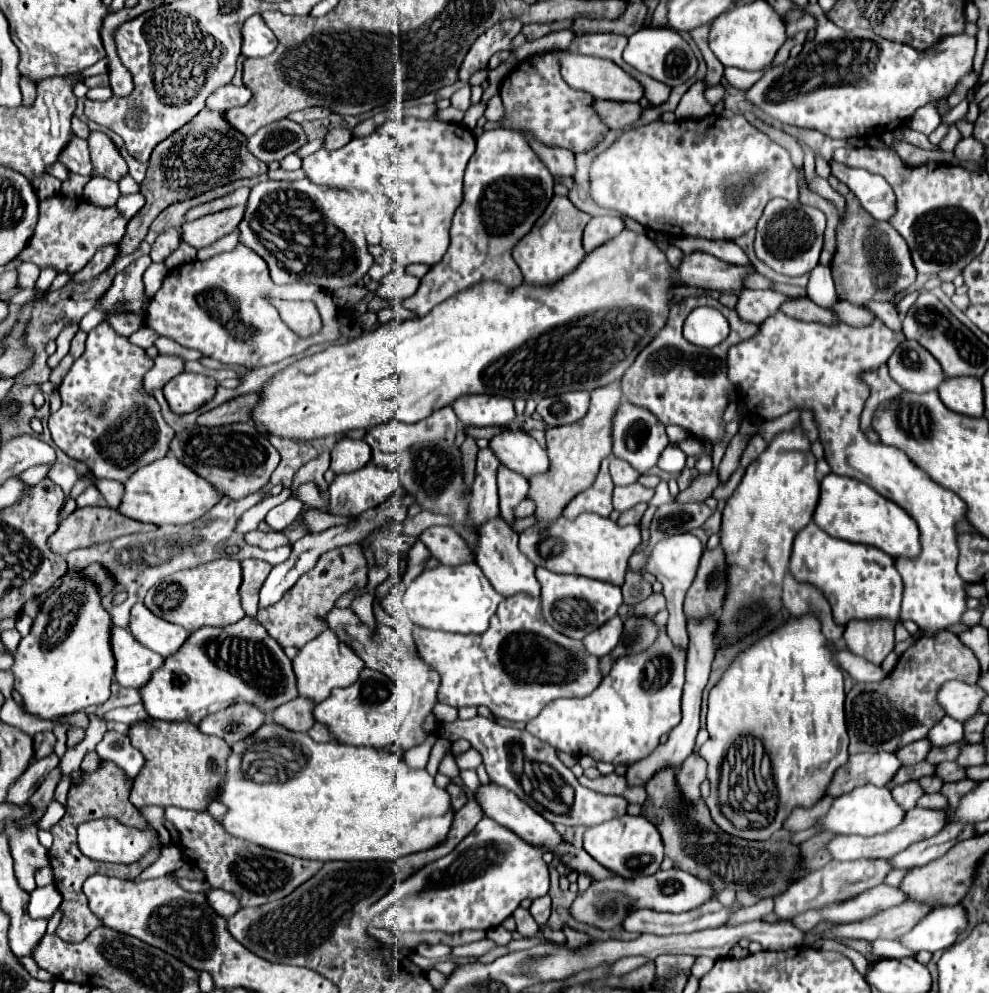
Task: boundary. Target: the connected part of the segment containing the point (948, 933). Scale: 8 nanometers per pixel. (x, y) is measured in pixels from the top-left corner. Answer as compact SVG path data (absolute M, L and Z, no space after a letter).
M962 905L936 907L906 937L902 945L914 951L942 951L956 943L958 935L968 927L968 913Z

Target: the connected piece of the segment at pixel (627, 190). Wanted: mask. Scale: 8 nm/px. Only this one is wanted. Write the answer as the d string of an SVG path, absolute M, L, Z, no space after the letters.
M708 115L706 119L682 119L680 123L662 123L662 121L654 121L646 127L636 127L626 131L610 149L606 149L604 153L600 153L592 167L590 167L590 195L592 199L606 209L612 209L624 217L630 217L638 223L642 223L646 229L652 231L660 231L660 233L680 233L680 235L692 235L692 237L702 237L702 239L726 239L726 241L734 241L742 235L746 235L752 227L756 227L766 203L774 197L782 197L788 199L792 203L798 201L800 197L800 181L804 177L804 171L800 171L792 159L790 153L780 147L778 143L774 143L768 135L764 135L762 131L758 131L756 127L752 127L742 115L734 115L730 119L720 117L720 115Z

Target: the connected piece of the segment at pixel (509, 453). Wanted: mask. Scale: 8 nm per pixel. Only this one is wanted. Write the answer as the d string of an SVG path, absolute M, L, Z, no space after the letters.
M500 431L490 439L492 453L500 459L502 465L510 467L516 473L532 477L548 469L548 455L534 437L524 431Z

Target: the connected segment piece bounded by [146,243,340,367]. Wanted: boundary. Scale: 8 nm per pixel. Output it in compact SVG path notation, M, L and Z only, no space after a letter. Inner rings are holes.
M240 243L230 253L220 253L208 261L184 263L172 269L160 291L152 297L152 303L148 303L146 325L158 335L174 339L184 347L198 349L206 357L222 363L264 367L298 355L312 345L336 343L340 339L340 325L336 319L338 307L328 291L302 283L274 285L264 259ZM264 295L284 301L312 301L318 307L322 329L312 337L296 335Z

